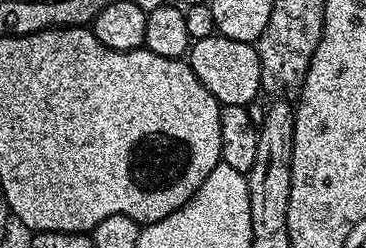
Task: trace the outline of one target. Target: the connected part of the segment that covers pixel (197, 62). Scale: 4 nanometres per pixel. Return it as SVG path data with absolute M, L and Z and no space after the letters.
M218 31L213 35L209 35L200 41L192 41L189 50L189 64L193 75L197 75L197 79L201 79L201 83L205 87L205 91L209 91L209 95L216 97L220 106L225 105L246 105L252 104L251 100L255 96L260 96L263 88L263 80L261 79L261 59L259 58L259 50L252 42L238 41L237 39L229 39L221 36Z

